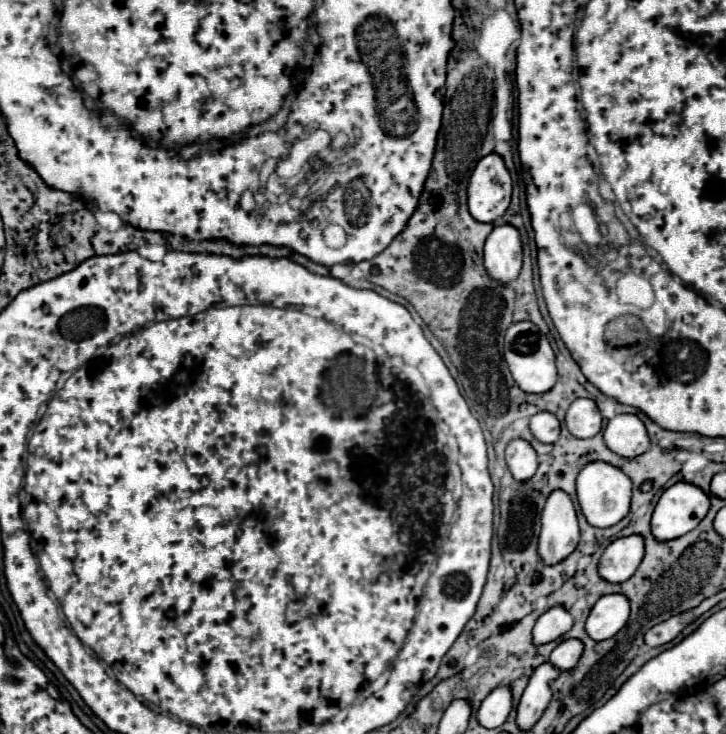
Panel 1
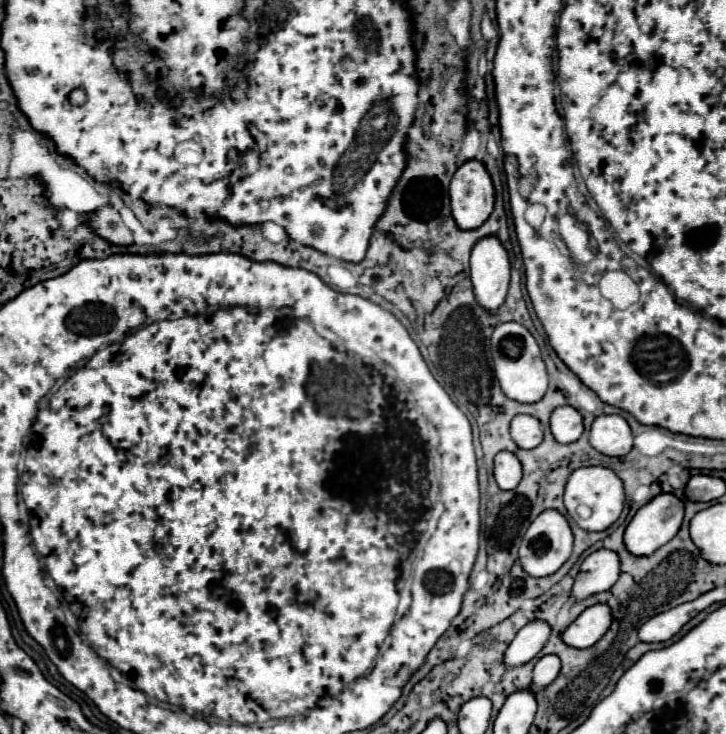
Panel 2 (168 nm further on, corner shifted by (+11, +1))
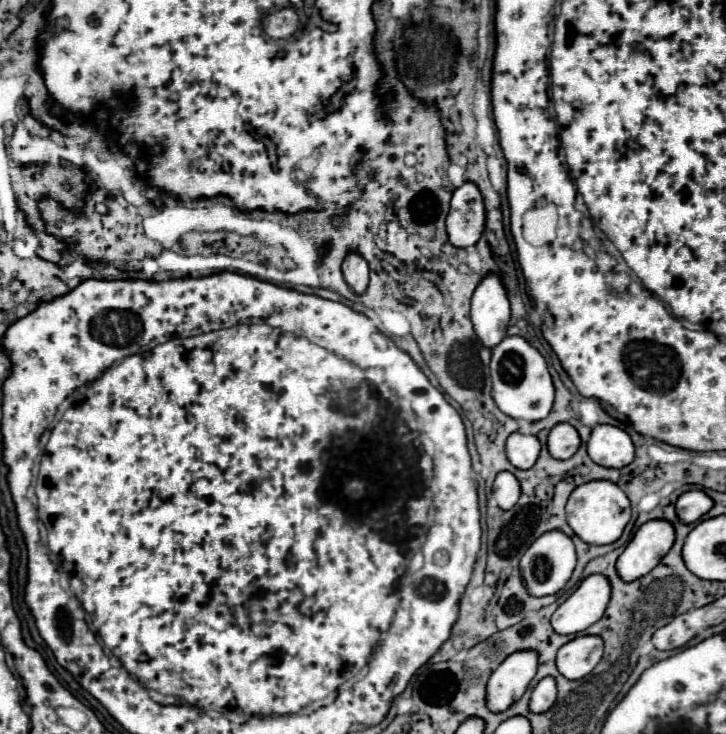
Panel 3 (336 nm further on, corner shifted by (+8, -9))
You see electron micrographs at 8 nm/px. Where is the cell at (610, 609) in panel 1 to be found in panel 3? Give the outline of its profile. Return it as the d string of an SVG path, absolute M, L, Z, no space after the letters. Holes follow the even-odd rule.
M579 635L557 651L557 669L567 679L587 675L603 655L603 639L599 635Z

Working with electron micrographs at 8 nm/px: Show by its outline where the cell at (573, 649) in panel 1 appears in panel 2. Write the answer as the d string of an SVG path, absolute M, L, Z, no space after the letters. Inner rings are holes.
M544 655L534 665L534 687L544 689L548 687L560 673L560 659L556 655Z

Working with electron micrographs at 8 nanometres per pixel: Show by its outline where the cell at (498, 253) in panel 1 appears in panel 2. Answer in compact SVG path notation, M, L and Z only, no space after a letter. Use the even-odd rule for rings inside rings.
M484 237L474 245L470 271L478 305L488 313L498 313L508 291L510 261L496 237Z

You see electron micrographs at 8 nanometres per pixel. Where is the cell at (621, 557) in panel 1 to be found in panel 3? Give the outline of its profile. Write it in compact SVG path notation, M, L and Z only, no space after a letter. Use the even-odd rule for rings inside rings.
M593 573L585 577L575 593L559 605L551 617L551 625L561 635L585 631L591 623L599 621L611 599L611 583L605 575Z

